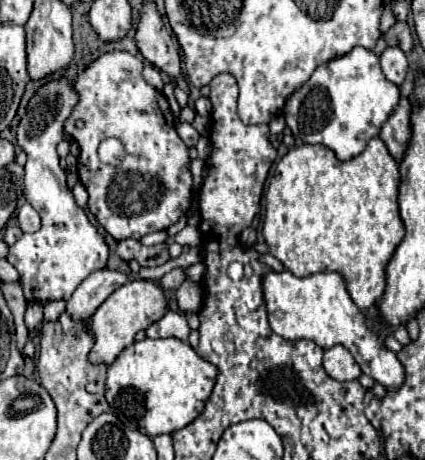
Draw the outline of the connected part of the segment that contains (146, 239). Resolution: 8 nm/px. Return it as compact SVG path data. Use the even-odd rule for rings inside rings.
M166 230L154 232L148 235L145 235L139 241L146 246L153 246L156 244L164 243L168 238Z

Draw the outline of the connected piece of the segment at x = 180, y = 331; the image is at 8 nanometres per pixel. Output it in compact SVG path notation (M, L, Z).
M169 310L161 320L157 320L155 324L151 324L145 334L147 338L179 338L183 342L187 342L189 338L189 324L185 320L185 314L179 314L179 312L173 312Z

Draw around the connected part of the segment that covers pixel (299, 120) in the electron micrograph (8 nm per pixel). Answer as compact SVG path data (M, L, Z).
M353 48L349 54L319 66L311 80L287 100L283 112L295 138L309 144L323 144L345 162L359 156L367 142L379 136L381 126L397 104L399 88L383 76L375 52Z

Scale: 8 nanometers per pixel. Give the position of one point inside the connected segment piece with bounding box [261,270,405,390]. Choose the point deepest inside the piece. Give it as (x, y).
(319, 308)

